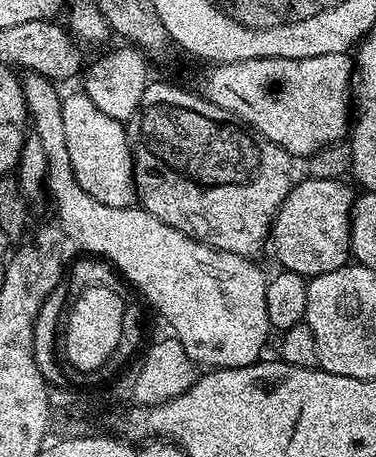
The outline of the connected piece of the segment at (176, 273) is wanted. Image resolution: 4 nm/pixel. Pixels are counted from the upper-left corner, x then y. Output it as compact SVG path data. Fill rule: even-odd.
M28 70L21 79L23 96L27 101L27 111L33 126L33 133L41 137L41 145L47 158L47 181L45 184L49 199L55 202L55 211L59 214L57 226L68 240L80 247L80 252L91 257L102 257L109 261L116 272L120 271L153 306L159 315L172 327L174 338L185 349L185 353L196 365L207 369L220 367L247 367L250 363L260 362L263 346L267 343L267 334L273 328L269 321L269 312L265 310L265 289L268 276L258 267L258 262L233 253L219 251L204 243L190 239L185 233L157 221L141 205L114 207L97 201L75 180L73 167L69 161L69 145L65 141L65 121L61 121L63 95L56 84L36 71Z

